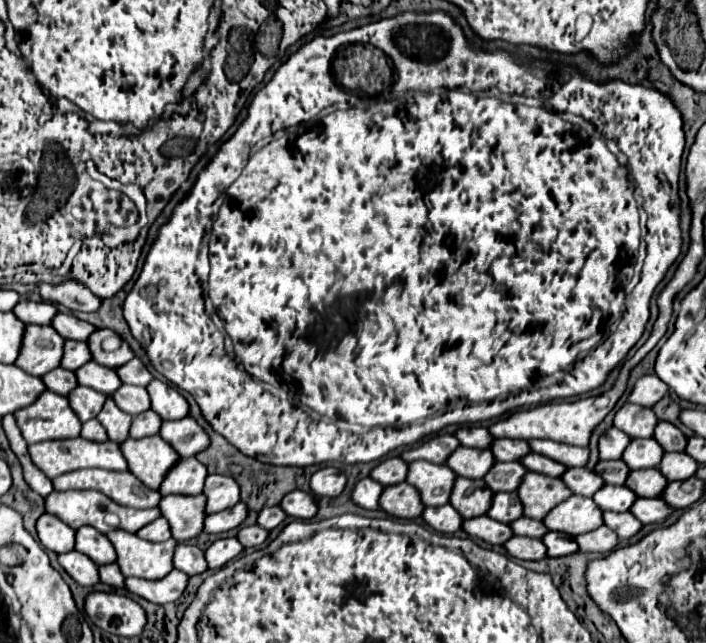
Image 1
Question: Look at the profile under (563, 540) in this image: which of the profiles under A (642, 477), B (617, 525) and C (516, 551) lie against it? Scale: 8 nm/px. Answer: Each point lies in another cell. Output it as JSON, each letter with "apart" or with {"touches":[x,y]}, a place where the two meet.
{"A":"apart","B":"apart","C":{"touches":[544,545]}}

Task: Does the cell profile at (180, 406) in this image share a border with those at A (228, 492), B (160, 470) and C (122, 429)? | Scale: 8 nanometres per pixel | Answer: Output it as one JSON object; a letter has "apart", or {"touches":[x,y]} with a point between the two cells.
{"A":"apart","B":"apart","C":"apart"}

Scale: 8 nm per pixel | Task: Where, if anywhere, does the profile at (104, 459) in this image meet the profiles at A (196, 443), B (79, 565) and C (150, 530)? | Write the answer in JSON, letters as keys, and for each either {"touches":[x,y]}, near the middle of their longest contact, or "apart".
{"A":"apart","B":"apart","C":"apart"}

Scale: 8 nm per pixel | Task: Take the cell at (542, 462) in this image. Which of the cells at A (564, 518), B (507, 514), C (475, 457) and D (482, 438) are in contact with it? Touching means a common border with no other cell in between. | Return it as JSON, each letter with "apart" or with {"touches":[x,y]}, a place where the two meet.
{"A":"apart","B":"apart","C":"apart","D":"apart"}

